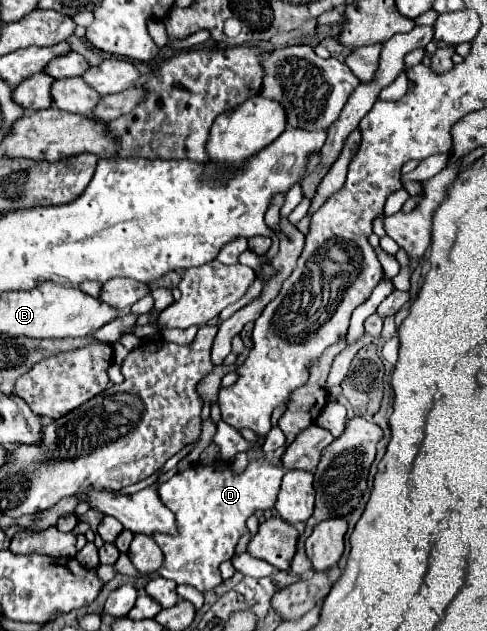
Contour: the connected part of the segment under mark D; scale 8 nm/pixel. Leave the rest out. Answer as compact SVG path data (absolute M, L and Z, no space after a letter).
M217 458L211 464L197 462L159 484L159 500L175 514L177 534L153 534L165 554L157 576L175 584L195 586L199 592L217 588L223 582L219 564L233 558L239 538L249 532L245 526L247 518L257 510L273 508L285 472L283 466L271 464L267 458L253 458L241 474L235 474L231 462Z

